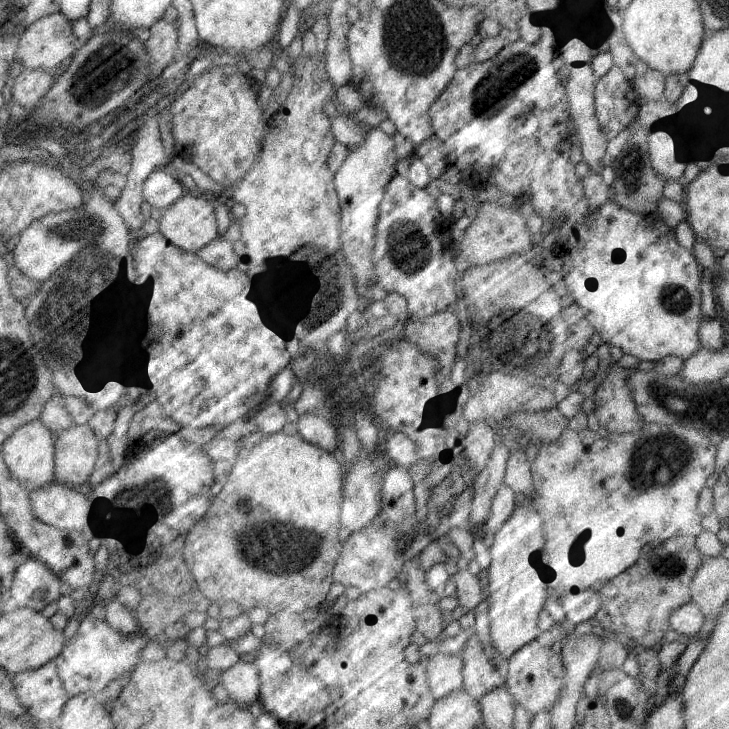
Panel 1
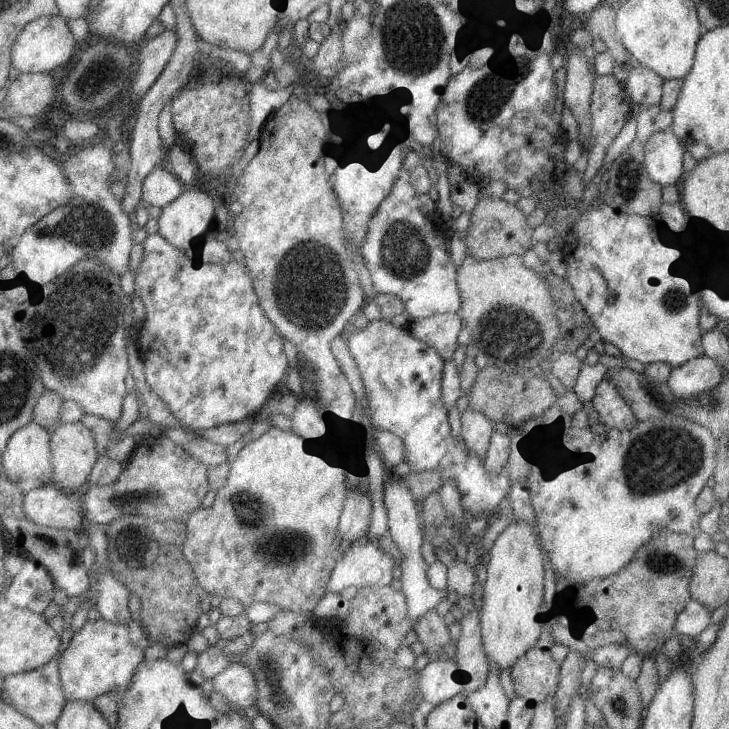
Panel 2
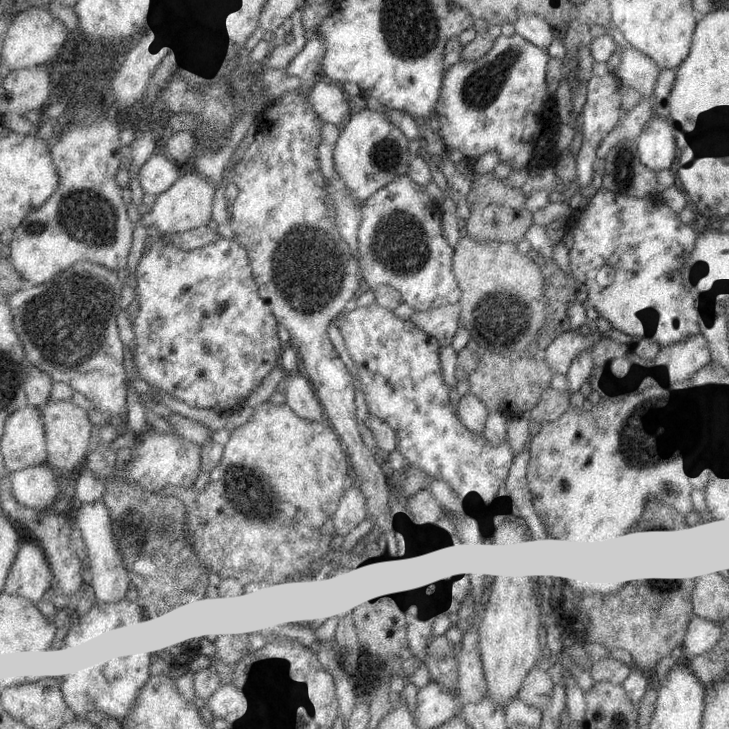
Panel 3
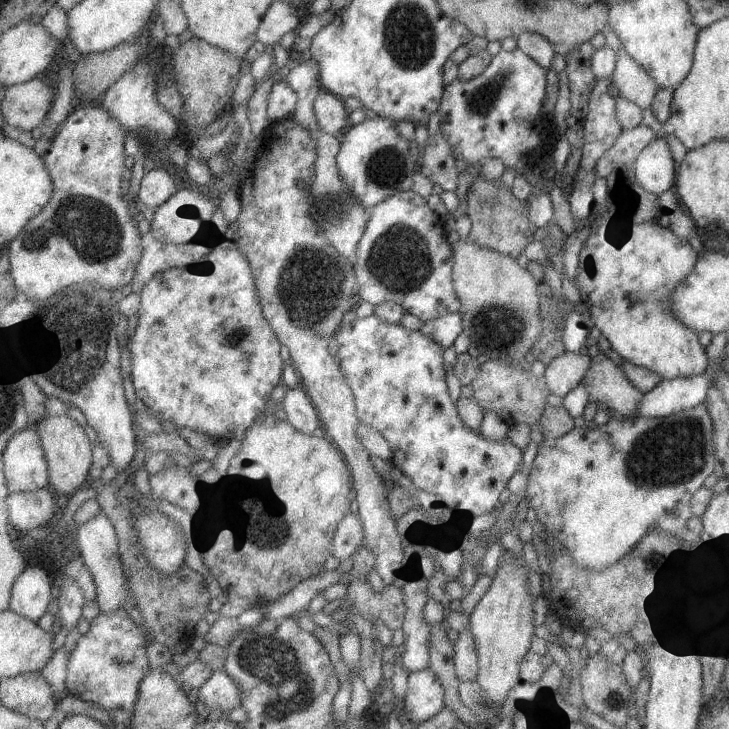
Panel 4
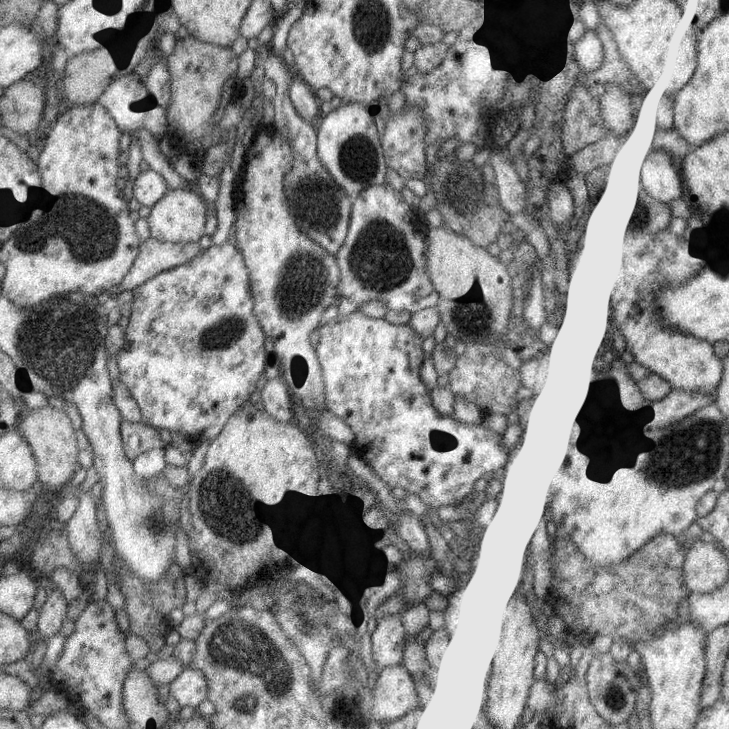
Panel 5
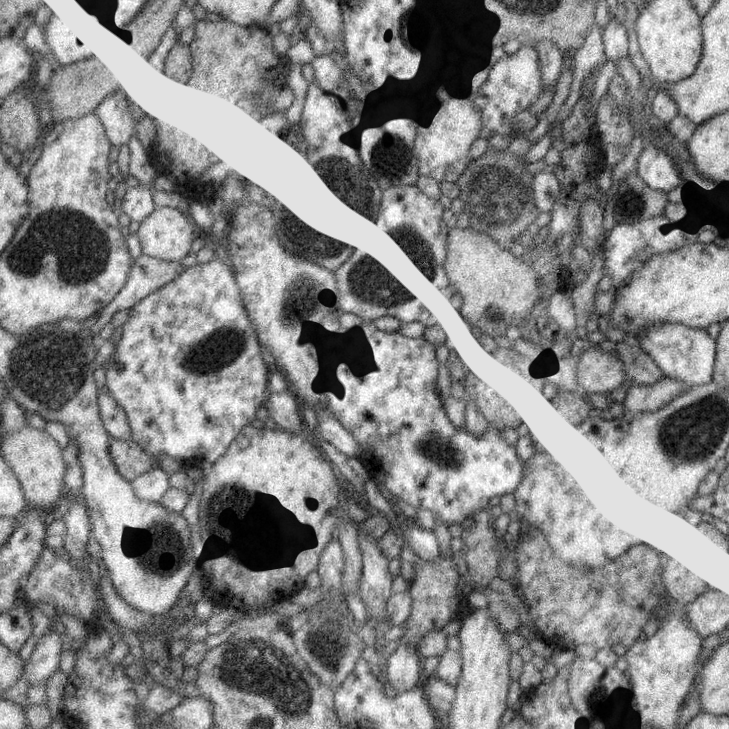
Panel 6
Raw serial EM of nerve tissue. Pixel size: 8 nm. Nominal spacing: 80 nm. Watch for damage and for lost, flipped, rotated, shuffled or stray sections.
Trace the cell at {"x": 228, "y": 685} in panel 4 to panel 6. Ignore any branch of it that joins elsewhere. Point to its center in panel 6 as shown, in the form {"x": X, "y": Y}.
{"x": 195, "y": 716}

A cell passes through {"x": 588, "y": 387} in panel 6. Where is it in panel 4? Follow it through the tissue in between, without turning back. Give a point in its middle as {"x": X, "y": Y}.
{"x": 607, "y": 384}

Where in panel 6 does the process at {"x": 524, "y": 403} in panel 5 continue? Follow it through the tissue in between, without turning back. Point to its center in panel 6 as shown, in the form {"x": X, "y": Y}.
{"x": 568, "y": 409}

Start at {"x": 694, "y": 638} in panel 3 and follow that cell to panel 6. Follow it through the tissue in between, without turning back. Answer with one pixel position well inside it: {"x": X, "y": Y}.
{"x": 710, "y": 613}

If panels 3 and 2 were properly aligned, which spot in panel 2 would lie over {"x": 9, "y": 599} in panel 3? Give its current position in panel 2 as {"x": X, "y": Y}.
{"x": 11, "y": 613}

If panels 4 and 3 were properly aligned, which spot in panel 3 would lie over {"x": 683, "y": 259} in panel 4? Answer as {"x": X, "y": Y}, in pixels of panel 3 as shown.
{"x": 679, "y": 235}

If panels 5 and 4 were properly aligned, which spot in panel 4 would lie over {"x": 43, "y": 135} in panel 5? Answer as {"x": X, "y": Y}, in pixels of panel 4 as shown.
{"x": 47, "y": 136}

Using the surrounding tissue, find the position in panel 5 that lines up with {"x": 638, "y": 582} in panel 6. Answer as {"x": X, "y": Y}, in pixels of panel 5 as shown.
{"x": 653, "y": 572}

